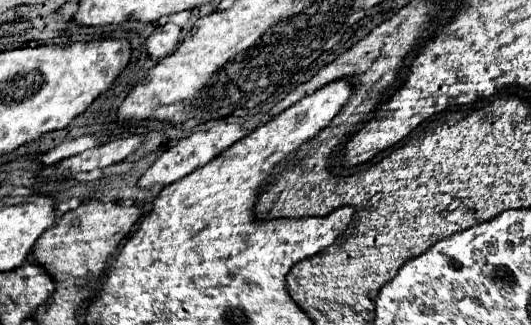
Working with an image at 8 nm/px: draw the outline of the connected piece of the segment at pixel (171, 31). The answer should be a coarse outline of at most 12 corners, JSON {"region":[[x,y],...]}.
{"region":[[157,27],[147,37],[149,55],[171,55],[179,45],[181,27]]}

